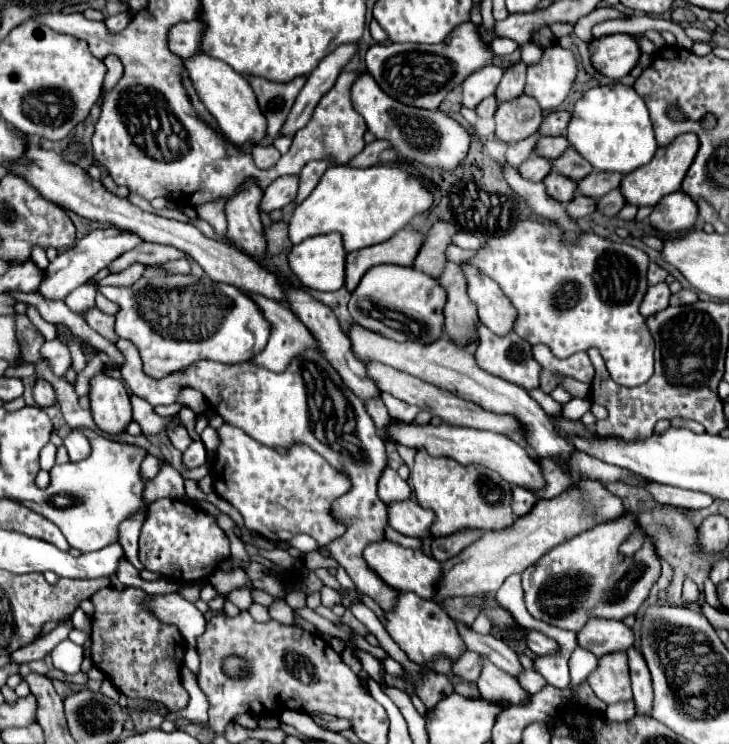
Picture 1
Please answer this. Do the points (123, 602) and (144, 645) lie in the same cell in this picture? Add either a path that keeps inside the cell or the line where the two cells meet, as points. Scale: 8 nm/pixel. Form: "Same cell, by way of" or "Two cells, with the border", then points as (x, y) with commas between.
Same cell, by way of (142, 628), (148, 635), (147, 647)

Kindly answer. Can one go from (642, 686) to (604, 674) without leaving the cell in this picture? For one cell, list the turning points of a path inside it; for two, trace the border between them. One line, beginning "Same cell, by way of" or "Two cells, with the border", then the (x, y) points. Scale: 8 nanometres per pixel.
Two cells, with the border (626, 651), (626, 654), (628, 655), (629, 671), (631, 676), (631, 689), (633, 692), (633, 701)

